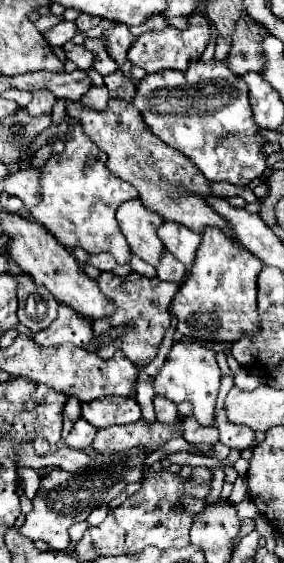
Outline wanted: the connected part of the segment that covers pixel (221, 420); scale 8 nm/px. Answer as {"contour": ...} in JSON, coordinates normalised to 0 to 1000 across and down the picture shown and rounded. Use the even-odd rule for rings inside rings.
{"contour":[[[775,726],[761,737],[761,762],[775,766],[775,787],[803,794],[845,794],[866,798],[894,783],[894,766],[866,755],[810,751],[796,741],[796,726]]]}

